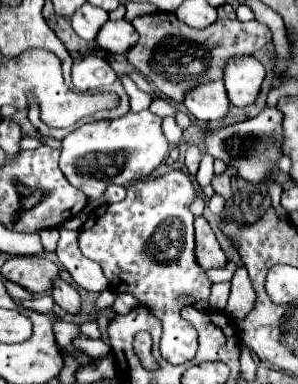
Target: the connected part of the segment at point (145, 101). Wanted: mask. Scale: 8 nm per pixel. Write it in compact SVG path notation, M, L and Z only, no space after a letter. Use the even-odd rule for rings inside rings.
M127 75L121 77L121 83L123 83L123 87L125 87L127 95L129 95L131 111L143 111L143 109L147 109L151 105L151 95L145 93L145 91L141 91Z

